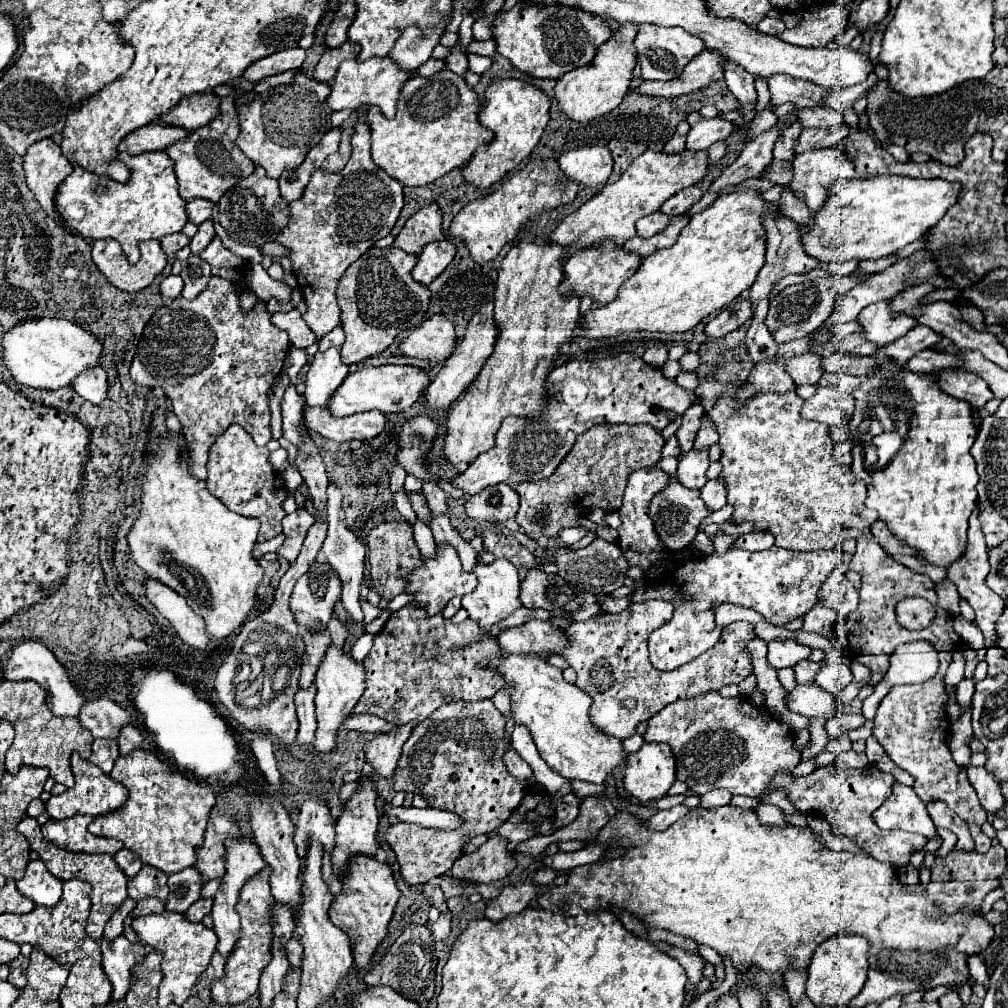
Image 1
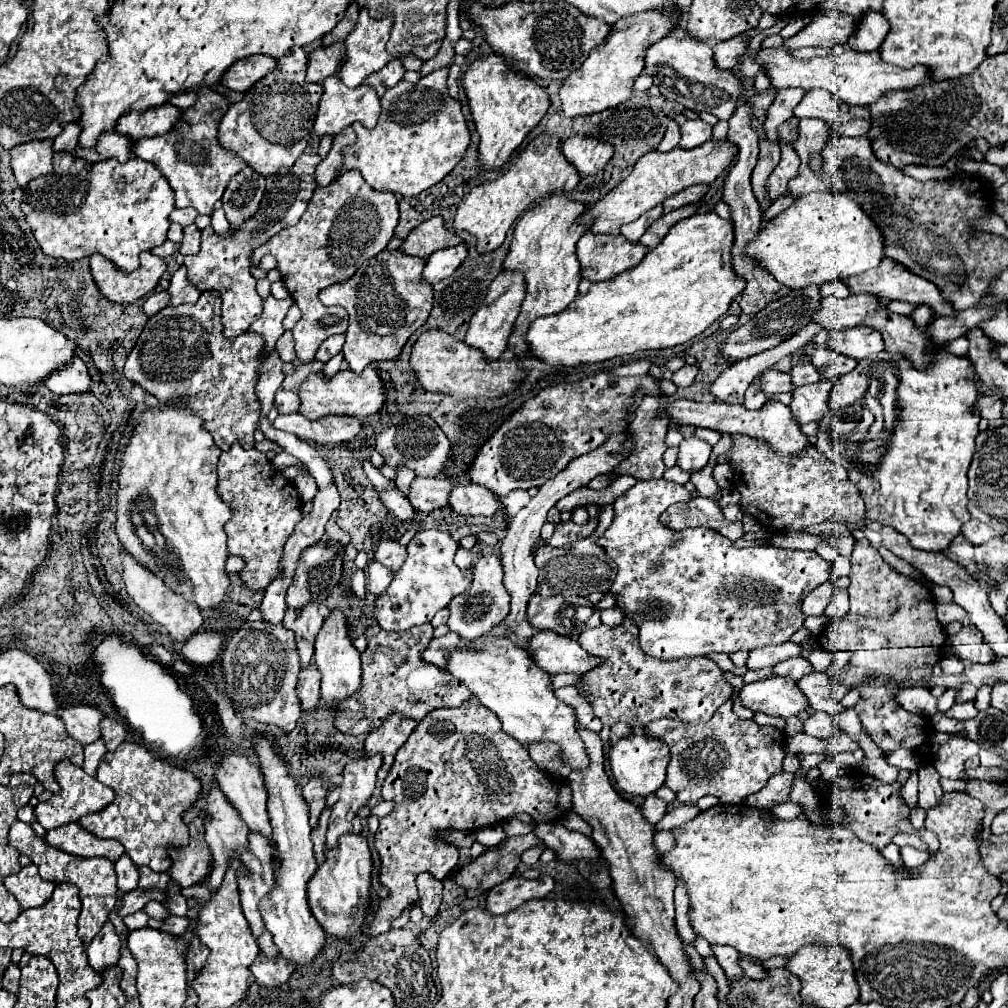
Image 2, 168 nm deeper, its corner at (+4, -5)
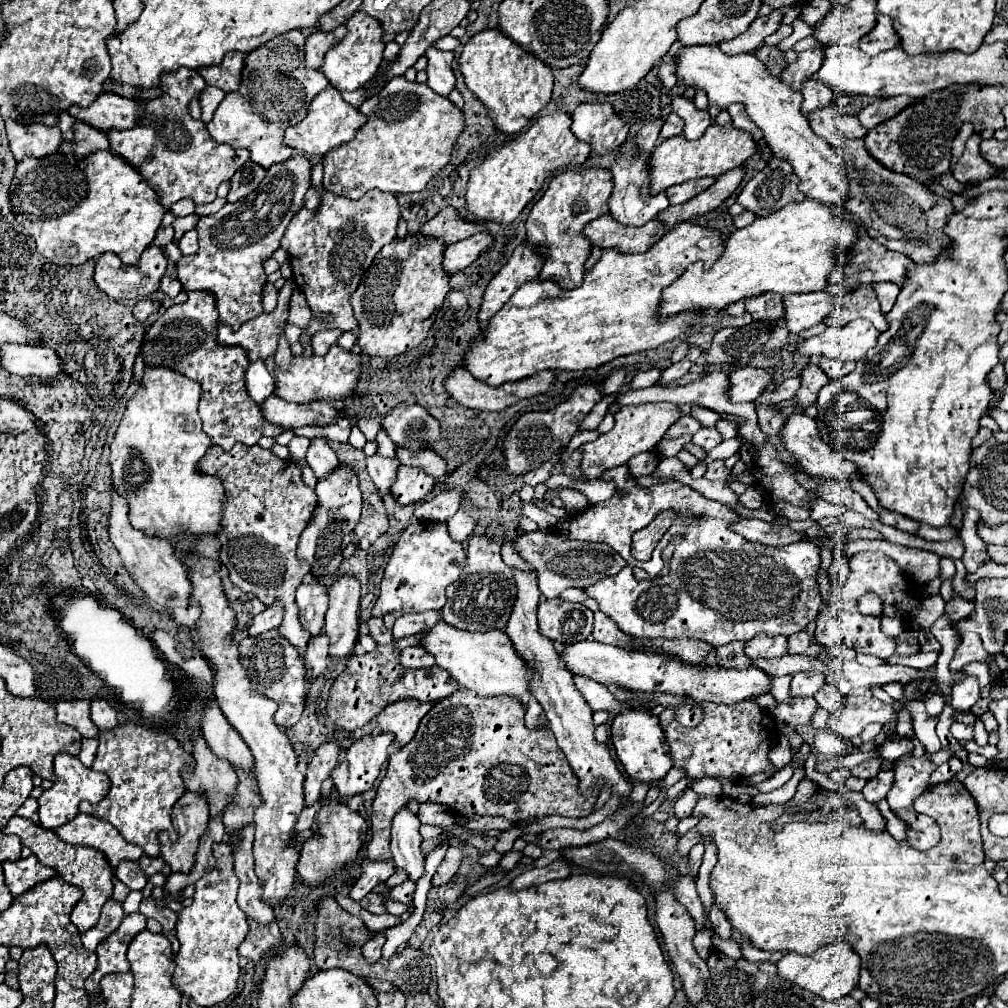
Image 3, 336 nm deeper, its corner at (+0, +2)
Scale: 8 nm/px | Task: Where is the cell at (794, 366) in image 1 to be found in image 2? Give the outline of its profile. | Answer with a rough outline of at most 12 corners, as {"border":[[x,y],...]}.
{"border":[[767,369],[761,387],[767,395],[789,393],[791,375]]}

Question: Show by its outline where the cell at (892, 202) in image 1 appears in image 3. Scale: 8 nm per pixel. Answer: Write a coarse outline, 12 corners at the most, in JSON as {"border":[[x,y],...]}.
{"border":[[803,200],[733,230],[709,270],[663,288],[661,318],[765,292],[825,290],[859,230]]}

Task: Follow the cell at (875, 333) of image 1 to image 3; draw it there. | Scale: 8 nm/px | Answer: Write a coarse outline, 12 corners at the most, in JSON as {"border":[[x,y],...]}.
{"border":[[869,320],[833,328],[799,342],[807,358],[857,362],[875,348]]}

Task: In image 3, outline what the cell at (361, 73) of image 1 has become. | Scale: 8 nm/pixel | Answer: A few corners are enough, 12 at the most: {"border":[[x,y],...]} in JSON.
{"border":[[329,86],[283,144],[307,158],[353,140],[367,116]]}

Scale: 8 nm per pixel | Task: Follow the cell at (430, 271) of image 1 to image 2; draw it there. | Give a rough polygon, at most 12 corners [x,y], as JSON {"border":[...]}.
{"border":[[465,243],[427,257],[423,281],[445,279],[467,257]]}

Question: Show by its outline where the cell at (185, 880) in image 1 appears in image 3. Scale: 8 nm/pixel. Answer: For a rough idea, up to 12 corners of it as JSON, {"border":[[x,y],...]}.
{"border":[[127,914],[119,928],[95,950],[97,968],[85,980],[89,994],[103,1002],[99,980],[107,974],[129,972],[125,952],[147,918]]}

